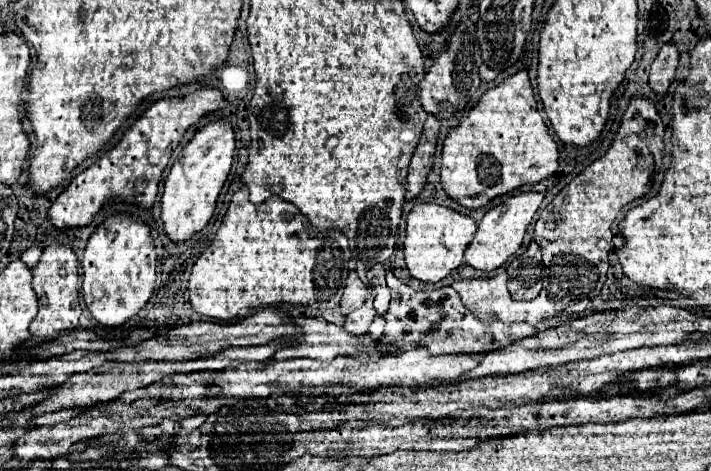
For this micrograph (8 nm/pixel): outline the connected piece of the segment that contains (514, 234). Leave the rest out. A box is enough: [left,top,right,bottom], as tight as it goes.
[464,191,544,271]

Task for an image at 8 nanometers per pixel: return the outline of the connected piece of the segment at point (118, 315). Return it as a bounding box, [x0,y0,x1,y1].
[82,213,156,327]

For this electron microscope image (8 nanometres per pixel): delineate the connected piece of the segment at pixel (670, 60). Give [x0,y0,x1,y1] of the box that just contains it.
[650,41,678,93]

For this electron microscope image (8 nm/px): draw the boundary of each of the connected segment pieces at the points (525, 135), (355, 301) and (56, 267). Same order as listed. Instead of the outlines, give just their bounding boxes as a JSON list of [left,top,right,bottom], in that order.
[[440,69,558,207],[340,271,370,315],[30,245,80,339]]

